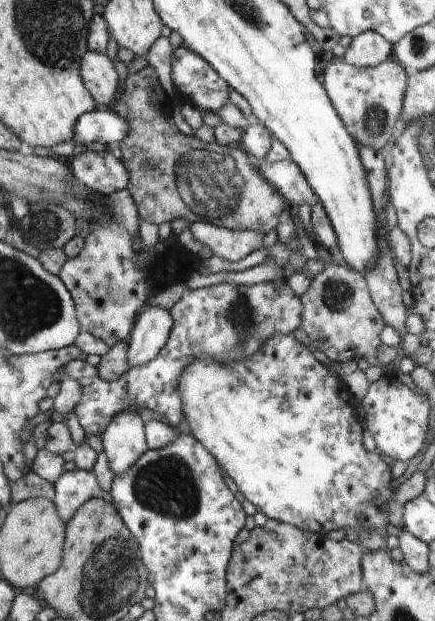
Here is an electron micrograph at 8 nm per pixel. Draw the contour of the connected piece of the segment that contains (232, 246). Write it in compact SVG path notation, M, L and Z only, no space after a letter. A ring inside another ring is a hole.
M197 221L189 225L193 237L211 253L221 259L239 261L249 254L259 250L265 235L259 231L231 230L217 227L207 221Z

